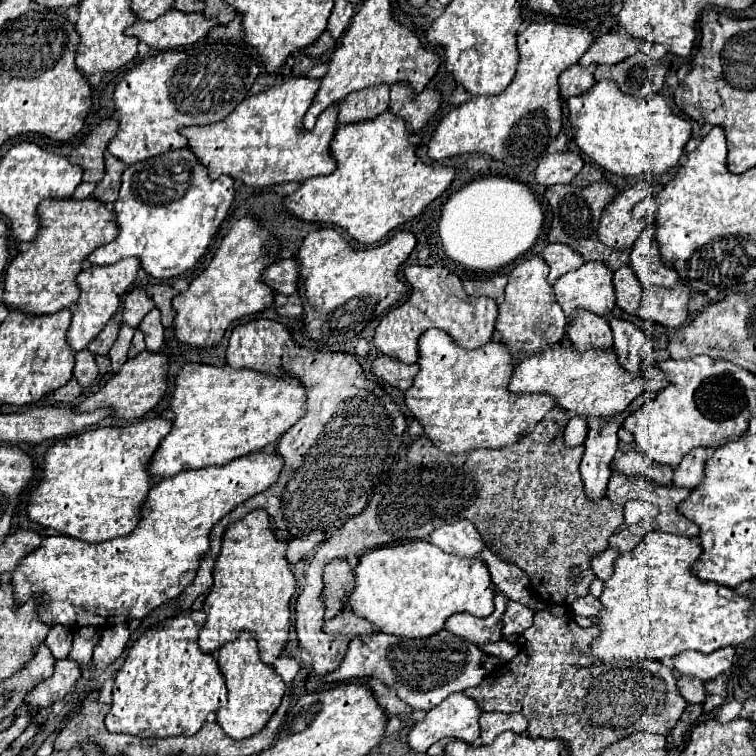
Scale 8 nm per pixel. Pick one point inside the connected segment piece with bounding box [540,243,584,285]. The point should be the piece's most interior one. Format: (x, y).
(560, 259)

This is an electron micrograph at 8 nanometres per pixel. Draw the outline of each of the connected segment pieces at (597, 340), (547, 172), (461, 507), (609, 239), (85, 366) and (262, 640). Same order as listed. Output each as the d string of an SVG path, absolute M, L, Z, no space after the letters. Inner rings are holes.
M578 311L566 333L578 351L612 347L612 331L606 319L592 315L590 311Z
M570 151L544 155L534 173L536 183L542 187L566 185L580 173L582 165L584 165L584 161L576 153L570 153Z
M542 419L532 433L524 435L514 445L502 449L486 449L486 451L468 451L468 453L444 453L438 447L432 447L428 439L418 437L410 447L408 453L392 465L386 473L386 479L376 487L374 495L370 497L368 505L362 513L350 517L330 539L326 539L320 549L316 551L308 575L306 585L302 587L296 599L296 639L304 651L312 657L312 671L314 675L328 675L336 671L344 659L348 649L348 639L344 635L324 635L320 627L324 625L324 603L320 601L320 587L322 587L322 571L324 567L336 557L348 557L350 553L362 555L372 551L380 545L400 545L408 541L428 539L428 535L442 527L444 523L454 523L458 519L470 521L482 539L508 563L520 567L528 579L532 593L548 605L562 605L568 607L574 599L588 595L590 583L596 579L590 569L590 559L604 549L608 549L608 537L624 525L624 507L612 503L610 499L602 497L592 501L584 493L584 483L580 477L580 459L584 453L584 445L566 447L564 445L564 425L556 423L556 419ZM572 569L580 571L580 579L574 581Z
M640 181L608 203L608 207L604 209L600 217L600 225L598 225L598 239L606 247L612 247L612 249L634 247L638 237L634 237L636 229L634 229L634 221L630 221L632 209L642 197L650 193L652 193L652 185L648 181Z
M84 349L84 351L78 351L74 357L76 357L74 379L76 379L82 387L92 385L94 379L98 377L98 367L96 367L94 355L92 355L88 349Z
M254 509L248 515L244 515L240 521L232 523L224 535L222 535L222 549L216 557L214 569L214 587L210 589L202 611L206 613L206 623L200 629L198 645L202 653L214 653L218 651L224 643L232 641L234 635L248 631L252 639L258 643L260 659L266 665L272 665L278 655L282 653L286 641L288 641L288 631L290 631L290 597L294 593L294 575L290 571L290 563L286 561L286 541L276 541L272 529L270 529L270 519L264 509Z

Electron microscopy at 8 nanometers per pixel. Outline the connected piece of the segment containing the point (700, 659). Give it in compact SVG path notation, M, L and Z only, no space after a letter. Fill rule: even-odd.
M728 646L714 651L710 654L703 654L697 651L685 651L674 656L672 662L674 669L688 677L698 677L702 681L716 679L726 669L730 669L732 659L735 656L735 648Z

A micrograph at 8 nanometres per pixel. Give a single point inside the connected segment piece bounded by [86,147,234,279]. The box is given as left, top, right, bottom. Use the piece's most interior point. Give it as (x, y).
(167, 212)

